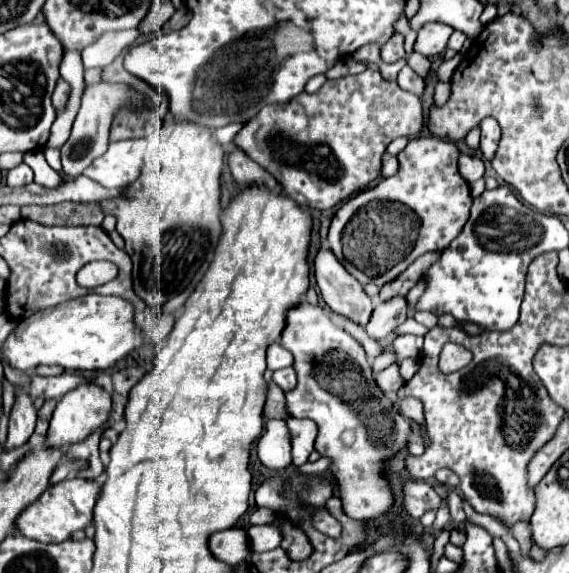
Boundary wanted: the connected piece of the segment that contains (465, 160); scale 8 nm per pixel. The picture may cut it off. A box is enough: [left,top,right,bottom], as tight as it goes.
[459,153,485,183]

